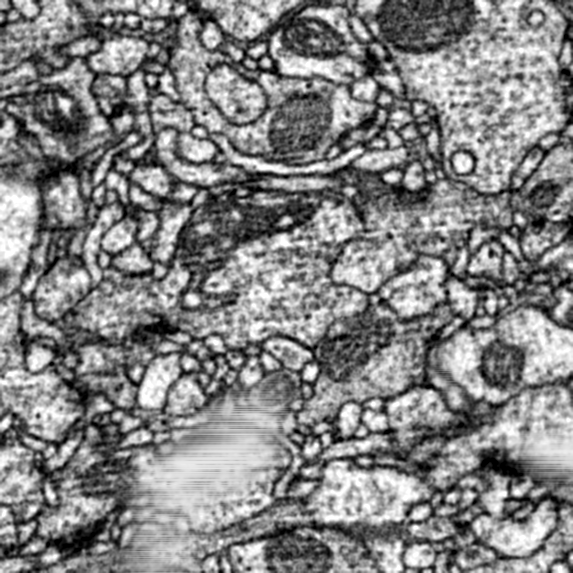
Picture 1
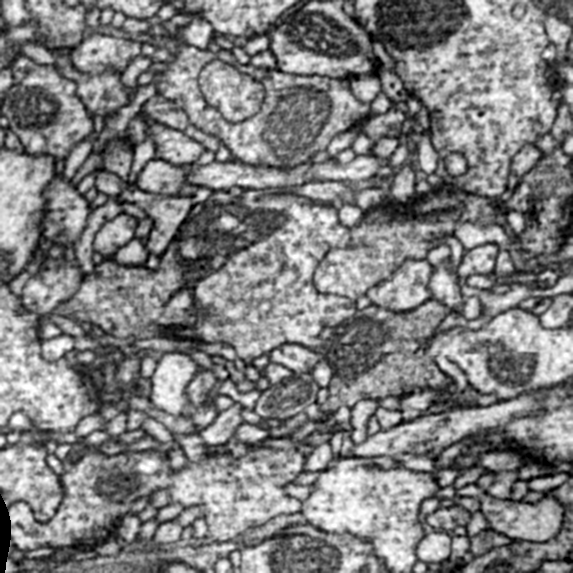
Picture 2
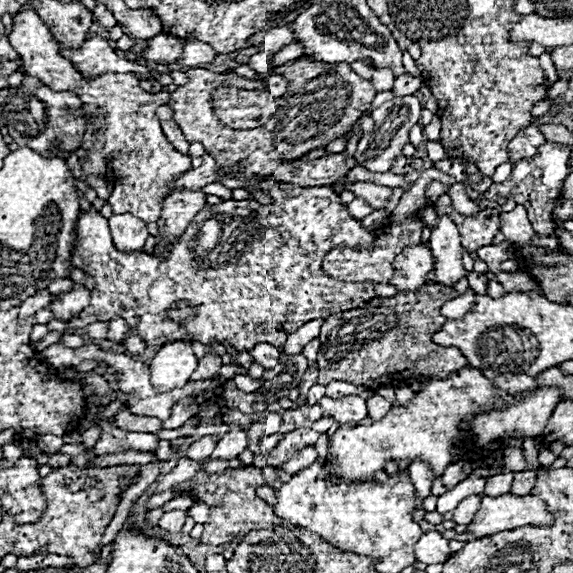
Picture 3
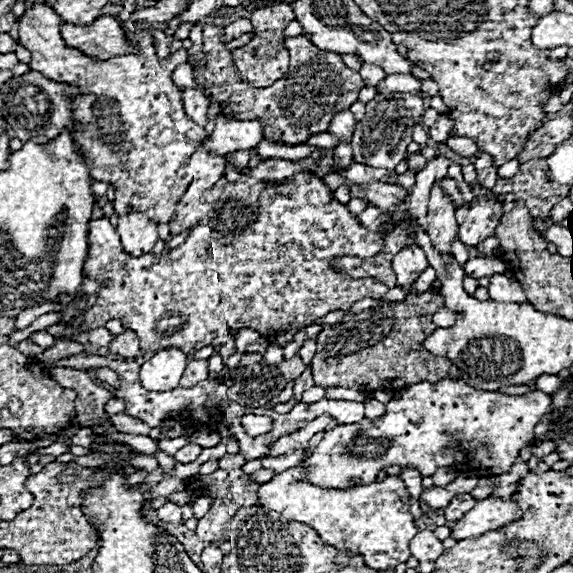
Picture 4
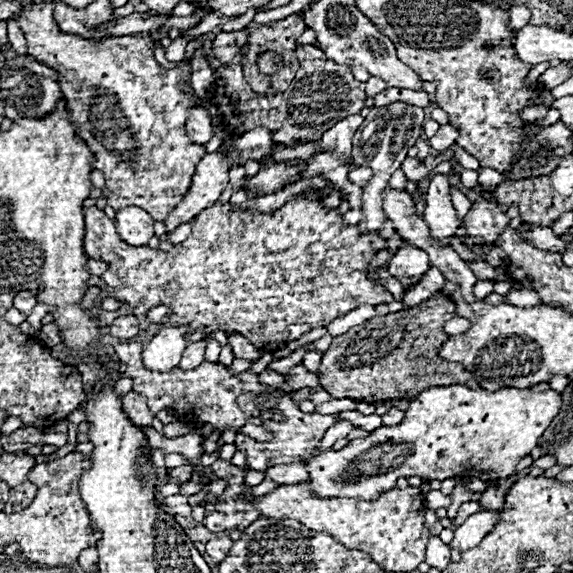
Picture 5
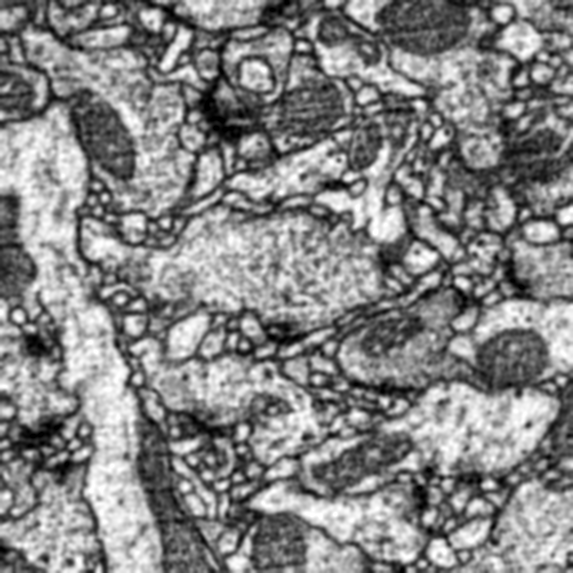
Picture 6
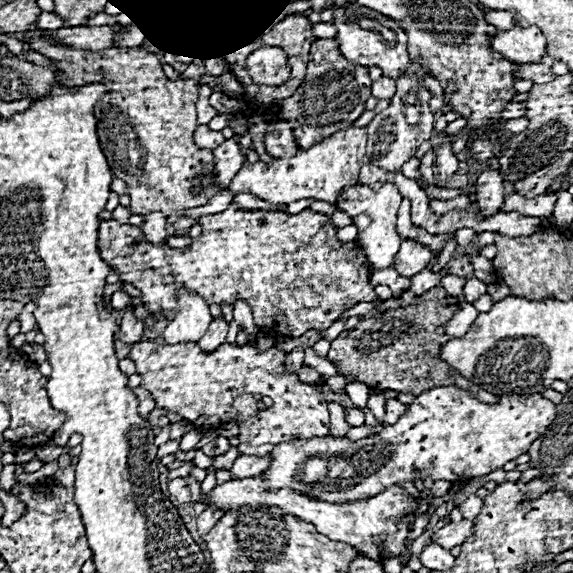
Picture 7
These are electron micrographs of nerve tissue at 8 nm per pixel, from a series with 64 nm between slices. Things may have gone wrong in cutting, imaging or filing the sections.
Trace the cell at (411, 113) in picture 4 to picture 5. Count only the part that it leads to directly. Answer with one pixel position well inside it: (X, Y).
(387, 133)

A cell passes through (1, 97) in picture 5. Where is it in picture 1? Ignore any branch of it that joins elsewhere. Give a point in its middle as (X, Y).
(59, 108)

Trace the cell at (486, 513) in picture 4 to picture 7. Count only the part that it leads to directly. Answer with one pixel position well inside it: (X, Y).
(453, 534)

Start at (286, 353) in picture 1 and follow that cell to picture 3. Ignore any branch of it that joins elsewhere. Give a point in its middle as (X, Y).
(268, 357)

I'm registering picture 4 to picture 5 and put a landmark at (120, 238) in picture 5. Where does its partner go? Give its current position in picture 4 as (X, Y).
(125, 249)

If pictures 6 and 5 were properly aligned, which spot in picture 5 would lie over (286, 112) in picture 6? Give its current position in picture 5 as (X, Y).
(297, 100)

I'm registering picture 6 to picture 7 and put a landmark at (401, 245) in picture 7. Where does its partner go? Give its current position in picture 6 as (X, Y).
(410, 240)

